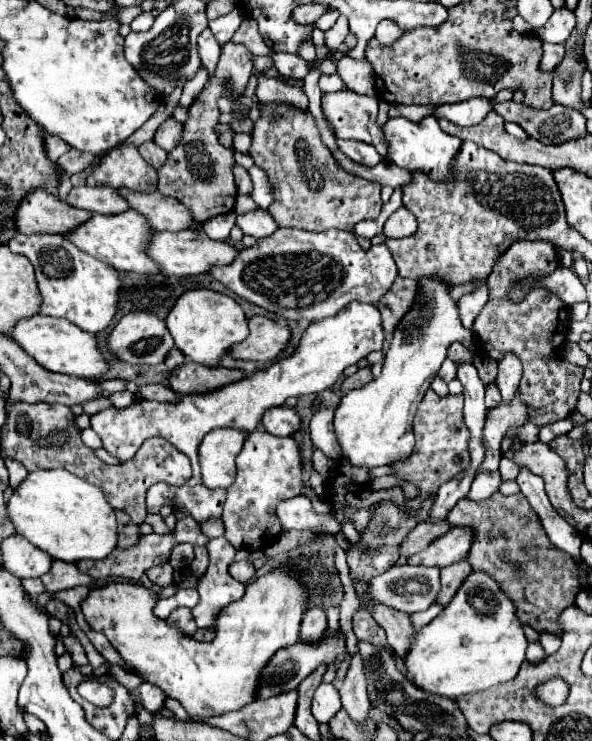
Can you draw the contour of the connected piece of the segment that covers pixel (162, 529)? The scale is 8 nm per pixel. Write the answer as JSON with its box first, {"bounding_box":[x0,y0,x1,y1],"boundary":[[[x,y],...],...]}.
{"bounding_box":[145,514,170,534],"boundary":[[[160,514],[150,515],[145,518],[145,522],[151,525],[153,532],[157,534],[170,533],[170,529],[166,526],[164,518]]]}

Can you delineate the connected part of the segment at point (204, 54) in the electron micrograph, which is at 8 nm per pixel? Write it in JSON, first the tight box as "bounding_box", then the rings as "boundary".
{"bounding_box":[198,29,220,75],"boundary":[[[204,29],[200,33],[200,37],[198,37],[198,49],[200,49],[202,65],[208,69],[208,75],[212,75],[214,67],[218,63],[218,57],[220,57],[220,45],[214,39],[214,35],[210,33],[210,29]]]}

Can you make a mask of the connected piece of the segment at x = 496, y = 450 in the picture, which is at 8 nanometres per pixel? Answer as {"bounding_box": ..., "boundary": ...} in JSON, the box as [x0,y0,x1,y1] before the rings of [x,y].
{"bounding_box":[478,393,530,473],"boundary":[[[518,393],[514,395],[514,403],[500,403],[494,409],[488,409],[486,421],[484,421],[484,461],[478,467],[478,473],[482,471],[498,471],[498,463],[502,459],[502,451],[500,451],[500,443],[504,433],[510,427],[518,427],[528,423],[530,419],[526,419],[526,411],[530,411],[526,407],[526,403],[522,403],[518,399]]]}

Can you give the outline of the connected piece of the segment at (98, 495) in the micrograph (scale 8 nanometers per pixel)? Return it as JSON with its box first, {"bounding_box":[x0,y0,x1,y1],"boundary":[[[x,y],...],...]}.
{"bounding_box":[6,469,116,563],"boundary":[[[64,469],[28,473],[8,497],[6,509],[16,533],[46,551],[52,559],[68,563],[80,559],[104,559],[116,547],[116,517],[112,505],[96,485]]]}

